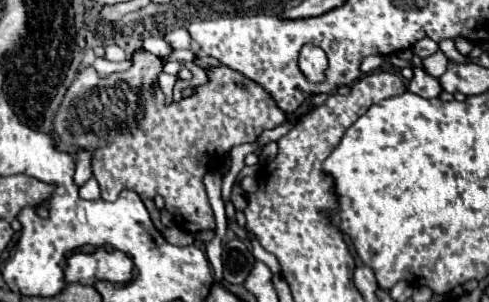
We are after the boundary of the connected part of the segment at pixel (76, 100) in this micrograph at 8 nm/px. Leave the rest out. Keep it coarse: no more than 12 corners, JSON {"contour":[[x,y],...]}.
{"contour":[[163,67],[81,69],[57,149],[95,151],[101,197],[161,195],[177,227],[215,229],[203,173],[285,121],[229,67],[181,103]]}

